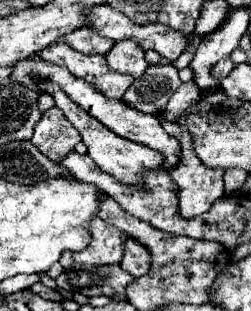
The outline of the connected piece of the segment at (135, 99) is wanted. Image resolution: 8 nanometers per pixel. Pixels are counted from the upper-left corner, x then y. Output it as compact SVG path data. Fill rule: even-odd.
M155 64L149 66L143 76L129 86L123 98L133 108L139 108L139 112L159 114L159 110L167 106L169 98L181 84L183 82L173 64Z

